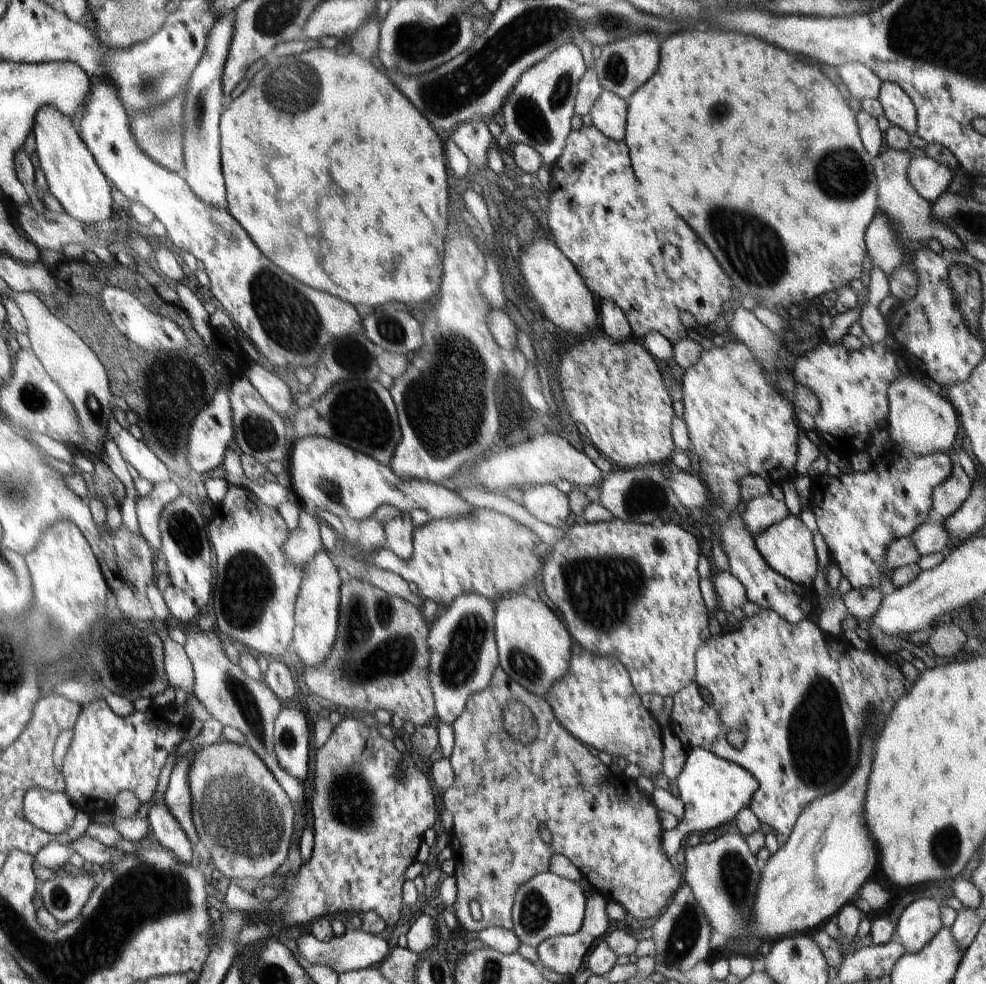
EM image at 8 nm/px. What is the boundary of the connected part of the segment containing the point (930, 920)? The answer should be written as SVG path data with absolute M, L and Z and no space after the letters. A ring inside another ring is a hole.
M918 899L906 906L895 928L898 942L902 943L906 953L920 952L920 949L924 948L924 945L943 927L940 907L934 899Z

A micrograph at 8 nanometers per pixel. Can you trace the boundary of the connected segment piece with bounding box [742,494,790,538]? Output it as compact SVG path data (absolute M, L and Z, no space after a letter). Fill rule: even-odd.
M770 494L747 502L742 519L746 530L754 538L788 514L790 512L785 503Z

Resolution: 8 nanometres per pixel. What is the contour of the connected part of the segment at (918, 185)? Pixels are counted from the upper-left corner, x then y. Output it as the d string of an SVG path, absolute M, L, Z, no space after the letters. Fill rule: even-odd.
M916 157L909 166L909 181L926 202L935 201L948 192L954 171L932 157Z

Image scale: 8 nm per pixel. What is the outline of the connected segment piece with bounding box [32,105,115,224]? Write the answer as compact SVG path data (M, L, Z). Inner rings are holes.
M46 105L38 109L32 132L48 190L60 201L65 212L86 224L100 223L114 216L112 188L79 132L74 129L71 118L64 116L57 108Z

